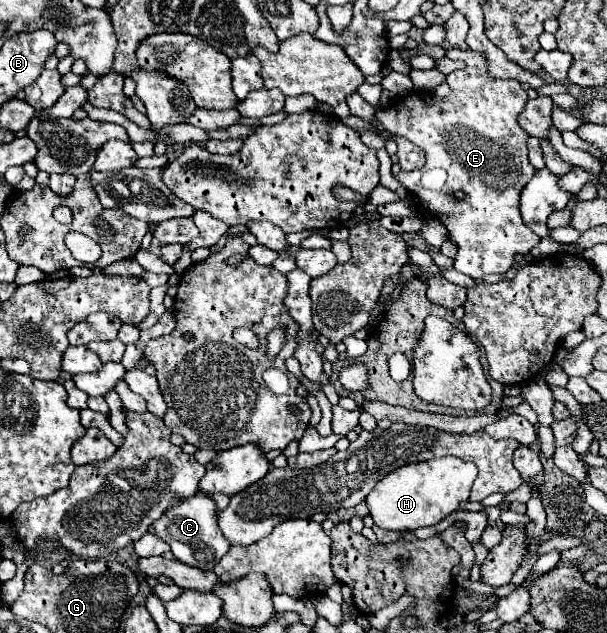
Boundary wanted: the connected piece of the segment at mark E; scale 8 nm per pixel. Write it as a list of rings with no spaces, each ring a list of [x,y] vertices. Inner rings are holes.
[[[448,48],[446,56],[450,60],[464,62],[462,68],[448,74],[450,96],[438,98],[432,92],[410,92],[398,100],[394,100],[388,108],[376,110],[376,120],[380,126],[390,134],[402,134],[412,144],[424,150],[426,164],[420,170],[404,172],[400,170],[394,178],[404,184],[404,188],[416,198],[416,202],[426,210],[426,218],[438,218],[448,234],[450,240],[458,246],[454,268],[468,274],[476,282],[482,280],[486,274],[494,272],[508,272],[514,264],[514,254],[528,254],[538,242],[536,236],[520,218],[520,192],[534,176],[537,169],[529,165],[528,148],[526,140],[528,134],[518,124],[518,114],[522,112],[528,96],[522,84],[514,78],[492,78],[488,74],[486,56],[474,50],[460,50]],[[462,190],[464,198],[454,198],[454,192]]]

